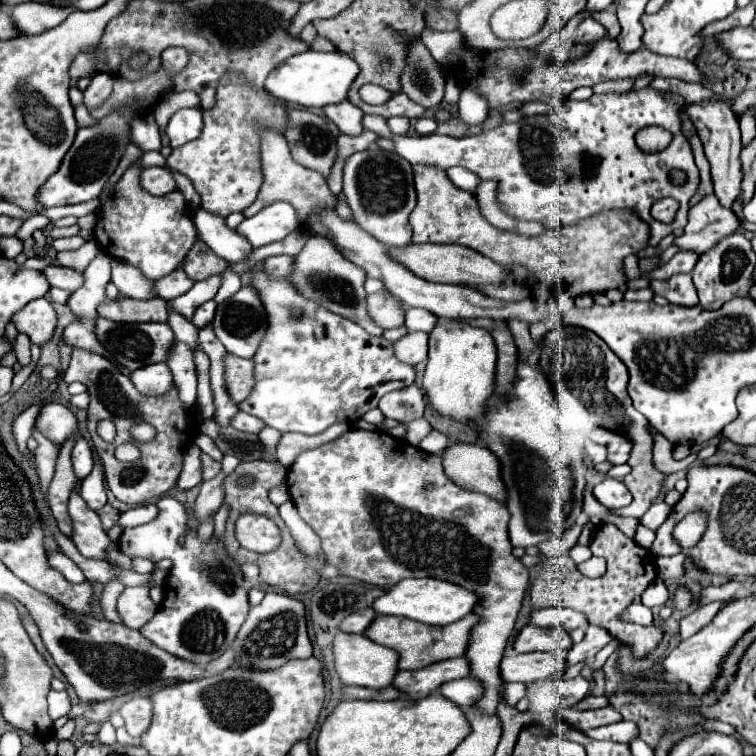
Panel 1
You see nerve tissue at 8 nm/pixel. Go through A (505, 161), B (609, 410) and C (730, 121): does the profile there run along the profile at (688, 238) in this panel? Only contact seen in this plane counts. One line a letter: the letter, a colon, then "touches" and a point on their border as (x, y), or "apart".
A: touches (688, 219)
B: apart
C: touches (720, 203)

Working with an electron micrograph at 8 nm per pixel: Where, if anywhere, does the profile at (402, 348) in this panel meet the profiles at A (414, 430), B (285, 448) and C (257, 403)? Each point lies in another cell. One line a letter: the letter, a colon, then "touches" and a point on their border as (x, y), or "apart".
A: apart
B: apart
C: touches (400, 359)

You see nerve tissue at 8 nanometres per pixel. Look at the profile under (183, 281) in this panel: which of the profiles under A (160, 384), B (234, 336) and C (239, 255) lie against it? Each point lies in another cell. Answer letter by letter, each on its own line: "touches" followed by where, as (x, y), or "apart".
A: apart
B: apart
C: apart

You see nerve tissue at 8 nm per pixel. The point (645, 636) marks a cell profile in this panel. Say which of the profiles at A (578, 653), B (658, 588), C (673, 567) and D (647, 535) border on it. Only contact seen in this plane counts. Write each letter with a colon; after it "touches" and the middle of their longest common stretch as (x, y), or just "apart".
A: touches (604, 629)
B: touches (648, 585)
C: touches (655, 567)
D: touches (641, 545)

